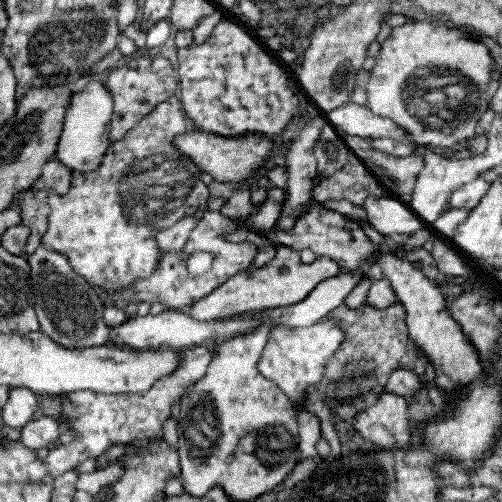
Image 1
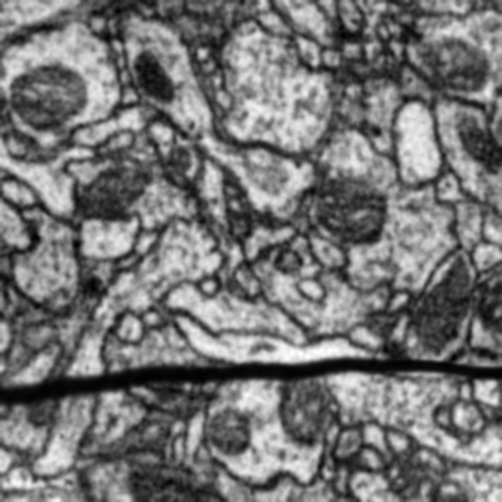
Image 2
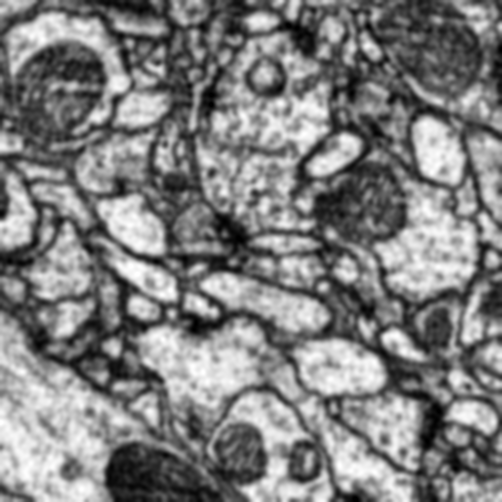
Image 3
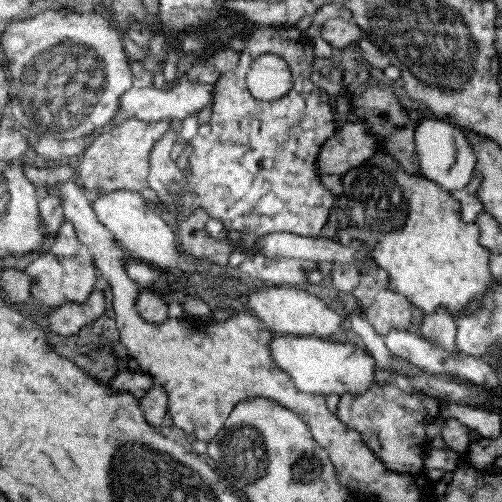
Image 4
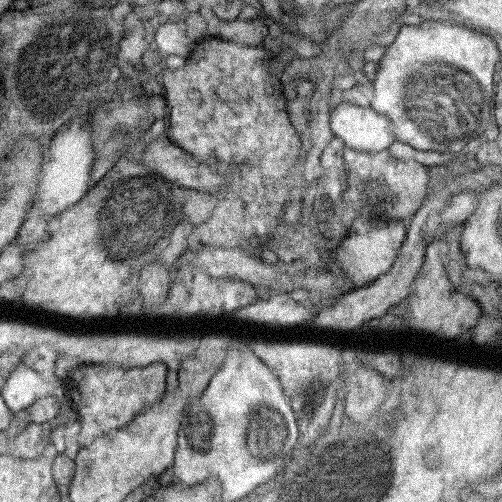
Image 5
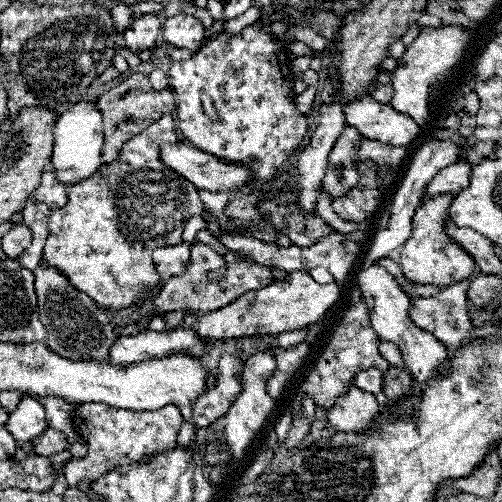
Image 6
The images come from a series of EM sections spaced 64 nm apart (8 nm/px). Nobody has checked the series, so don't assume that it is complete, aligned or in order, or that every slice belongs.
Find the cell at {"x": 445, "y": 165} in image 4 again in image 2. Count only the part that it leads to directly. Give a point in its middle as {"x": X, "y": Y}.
{"x": 415, "y": 149}

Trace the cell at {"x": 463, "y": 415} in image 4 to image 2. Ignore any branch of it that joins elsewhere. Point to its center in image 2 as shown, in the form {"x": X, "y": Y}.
{"x": 487, "y": 393}

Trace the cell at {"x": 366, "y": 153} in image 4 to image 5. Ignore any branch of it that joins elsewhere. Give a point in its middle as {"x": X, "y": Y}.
{"x": 187, "y": 173}

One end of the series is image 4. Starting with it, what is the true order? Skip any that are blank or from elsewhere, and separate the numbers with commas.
4, 3, 5, 6, 1, 2

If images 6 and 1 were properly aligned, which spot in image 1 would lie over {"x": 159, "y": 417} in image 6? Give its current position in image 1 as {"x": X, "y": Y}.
{"x": 147, "y": 402}

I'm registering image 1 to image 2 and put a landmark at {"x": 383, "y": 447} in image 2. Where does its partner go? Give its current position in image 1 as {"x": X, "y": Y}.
{"x": 121, "y": 460}

